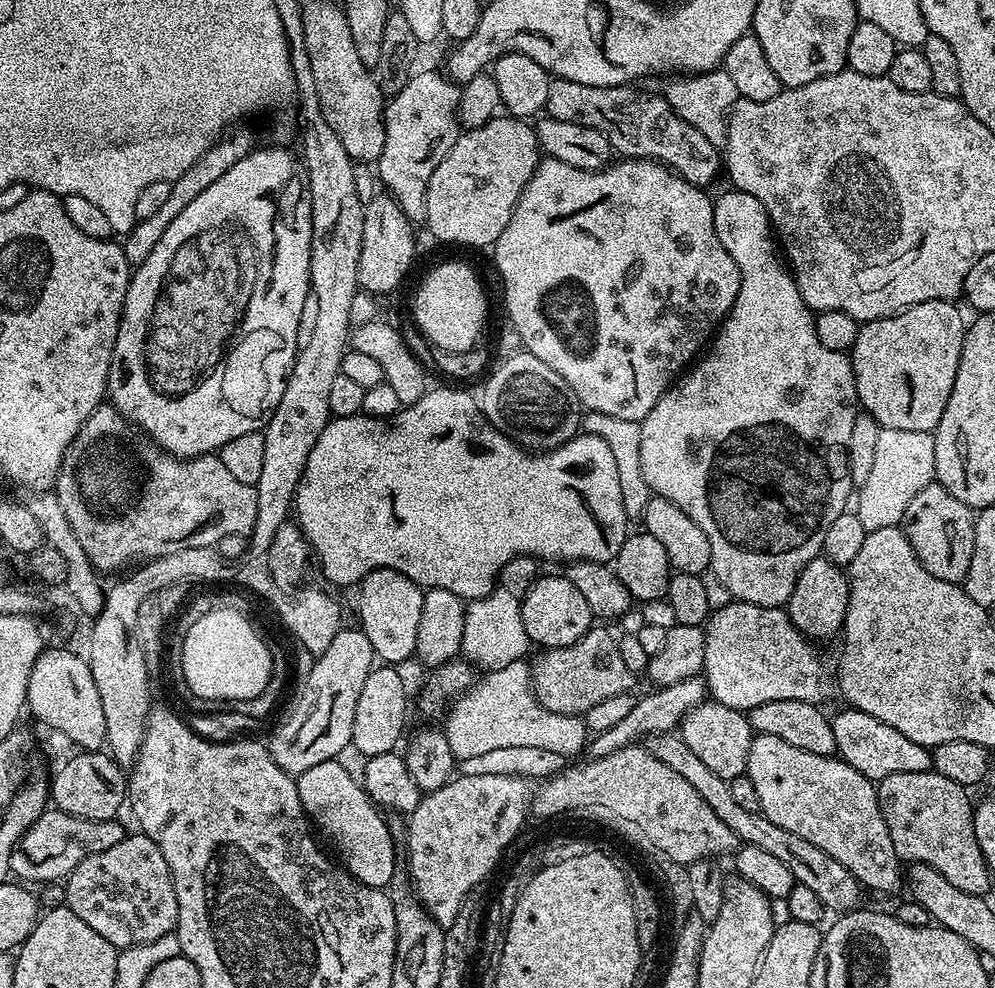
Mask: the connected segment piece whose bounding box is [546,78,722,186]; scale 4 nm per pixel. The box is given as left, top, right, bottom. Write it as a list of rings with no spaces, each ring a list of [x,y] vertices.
[[[556,78],[548,86],[546,112],[558,122],[578,122],[578,126],[602,130],[621,157],[658,160],[691,184],[708,186],[719,172],[721,175],[721,149],[682,119],[663,95],[643,92],[640,86],[582,86],[582,82]]]

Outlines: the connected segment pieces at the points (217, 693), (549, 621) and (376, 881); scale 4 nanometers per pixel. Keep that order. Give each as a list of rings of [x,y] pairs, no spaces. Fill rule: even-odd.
[[[229,606],[219,608],[210,614],[206,614],[206,618],[198,618],[198,622],[194,622],[194,626],[190,626],[184,633],[184,645],[180,648],[180,668],[179,671],[185,678],[185,682],[189,684],[193,696],[201,696],[202,699],[254,699],[262,690],[266,689],[268,679],[272,677],[272,652],[270,648],[264,645],[264,640],[258,633],[252,629],[252,624],[240,612],[235,612],[235,607]]]
[[[541,575],[530,586],[530,590],[520,601],[523,625],[531,643],[541,649],[565,648],[578,642],[594,626],[590,605],[583,600],[582,594],[570,582],[567,575]]]
[[[339,759],[318,762],[318,766],[310,766],[310,770],[299,773],[295,777],[298,798],[302,798],[304,813],[318,829],[319,835],[321,837],[324,835],[336,847],[335,855],[338,857],[339,863],[348,869],[348,873],[366,886],[387,889],[393,883],[391,880],[396,876],[396,844],[388,832],[368,832],[370,801],[364,792],[363,783],[357,777],[355,780],[340,763]]]

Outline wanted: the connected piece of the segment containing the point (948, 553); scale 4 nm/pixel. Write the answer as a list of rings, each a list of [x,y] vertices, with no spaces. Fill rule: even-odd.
[[[935,482],[926,485],[914,498],[910,498],[910,506],[906,506],[902,527],[918,562],[934,578],[942,578],[942,582],[963,585],[966,574],[970,570],[970,558],[974,558],[974,510],[966,506],[966,502],[958,502],[950,490],[946,490]]]

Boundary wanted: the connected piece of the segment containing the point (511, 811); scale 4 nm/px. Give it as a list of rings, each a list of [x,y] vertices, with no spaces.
[[[470,774],[462,776],[453,775],[452,779],[446,782],[446,786],[442,786],[434,792],[430,792],[420,797],[420,805],[413,812],[407,813],[408,820],[408,876],[410,887],[420,905],[429,916],[436,919],[436,923],[441,928],[447,930],[451,928],[454,918],[458,918],[458,910],[469,899],[468,892],[472,892],[492,871],[496,868],[496,863],[500,860],[500,855],[507,850],[512,844],[512,839],[520,832],[520,827],[524,824],[524,812],[529,811],[532,797],[534,795],[533,781],[523,780],[521,776],[507,776],[506,774]]]

